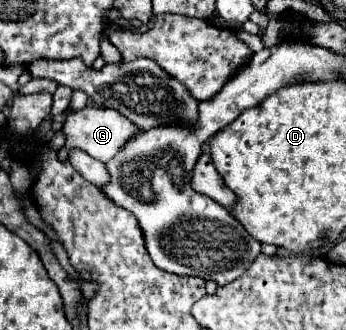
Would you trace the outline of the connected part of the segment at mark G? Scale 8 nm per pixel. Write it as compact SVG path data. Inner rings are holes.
M86 106L84 110L78 110L78 112L70 110L68 120L66 120L62 130L66 134L66 143L58 151L58 159L62 162L67 160L68 152L72 148L80 148L80 150L88 152L92 158L100 160L100 162L110 162L134 138L134 134L140 132L120 112L116 112L112 108L90 108L90 106Z

